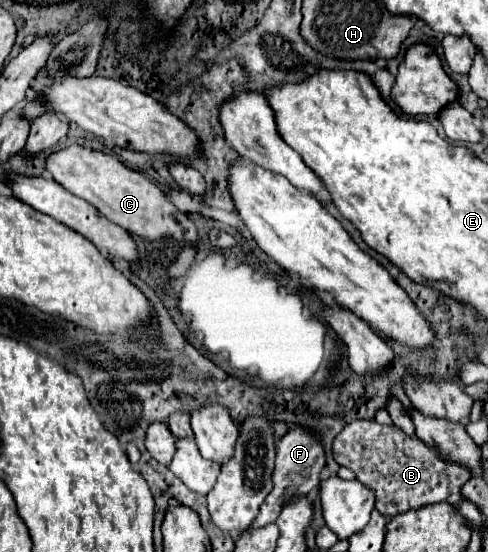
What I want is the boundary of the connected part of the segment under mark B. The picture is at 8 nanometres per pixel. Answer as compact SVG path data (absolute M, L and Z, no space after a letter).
M354 420L334 440L334 460L356 472L356 478L376 492L376 510L384 516L396 516L412 508L450 502L460 504L460 488L472 476L458 464L446 464L442 456L430 452L416 436L402 436L398 426L378 424L376 420Z

